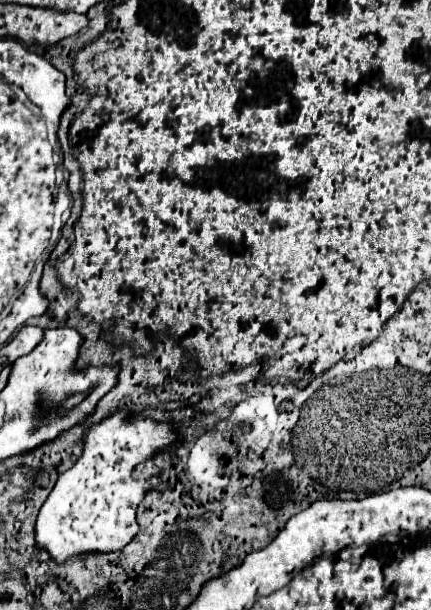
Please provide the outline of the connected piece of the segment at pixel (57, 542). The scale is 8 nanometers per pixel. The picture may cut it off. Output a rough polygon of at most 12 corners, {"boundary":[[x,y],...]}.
{"boundary":[[117,412],[85,434],[39,510],[57,562],[115,552],[155,486],[131,468],[179,436]]}

